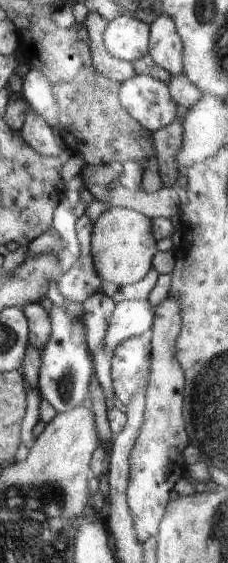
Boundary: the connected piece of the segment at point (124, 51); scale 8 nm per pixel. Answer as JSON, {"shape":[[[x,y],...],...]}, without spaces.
{"shape":[[[117,16],[107,24],[104,44],[117,59],[139,61],[150,51],[150,26],[132,17]]]}

